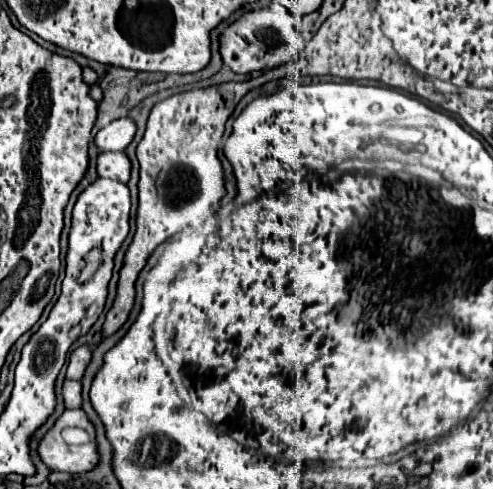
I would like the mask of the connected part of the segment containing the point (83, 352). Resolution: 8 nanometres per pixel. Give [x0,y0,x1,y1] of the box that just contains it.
[66,346,92,378]

